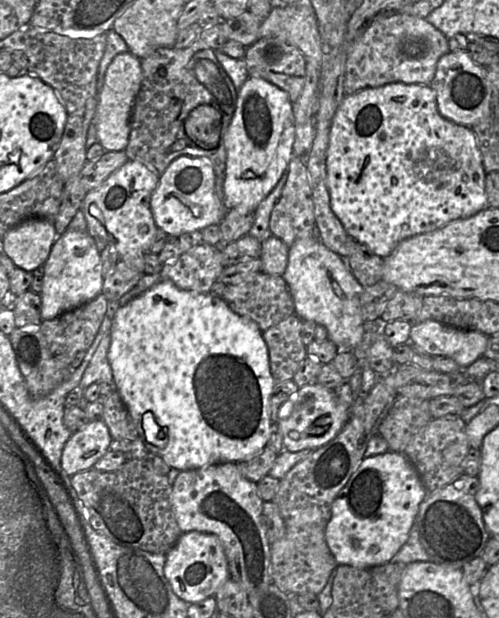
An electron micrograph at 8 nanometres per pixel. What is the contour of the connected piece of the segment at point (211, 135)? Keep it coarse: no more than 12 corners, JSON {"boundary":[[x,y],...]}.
{"boundary":[[199,105],[184,132],[199,149],[217,145],[221,114]]}

